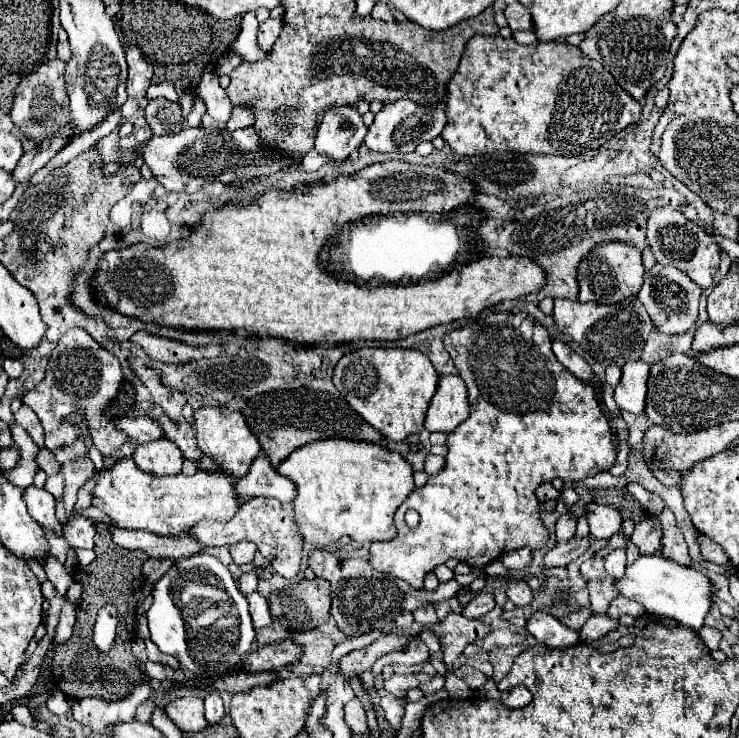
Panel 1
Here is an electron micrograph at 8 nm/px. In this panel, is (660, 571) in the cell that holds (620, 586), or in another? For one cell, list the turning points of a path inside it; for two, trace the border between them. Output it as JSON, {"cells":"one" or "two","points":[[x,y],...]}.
{"cells":"one","points":[[648,580]]}

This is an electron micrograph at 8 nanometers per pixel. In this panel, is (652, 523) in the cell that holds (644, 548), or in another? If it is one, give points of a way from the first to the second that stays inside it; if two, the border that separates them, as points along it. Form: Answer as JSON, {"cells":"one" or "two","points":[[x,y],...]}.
{"cells":"one","points":[[642,536]]}

